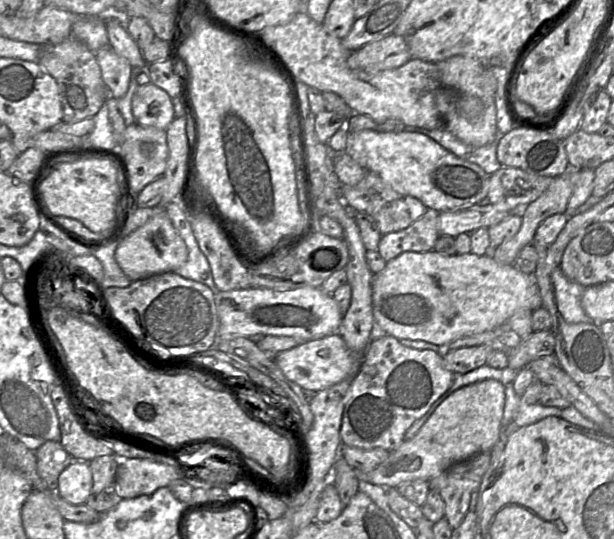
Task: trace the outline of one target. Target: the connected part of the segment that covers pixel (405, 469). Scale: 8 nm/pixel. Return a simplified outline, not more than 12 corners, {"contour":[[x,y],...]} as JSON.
{"contour":[[505,387],[456,390],[358,480],[430,481],[500,439]]}

